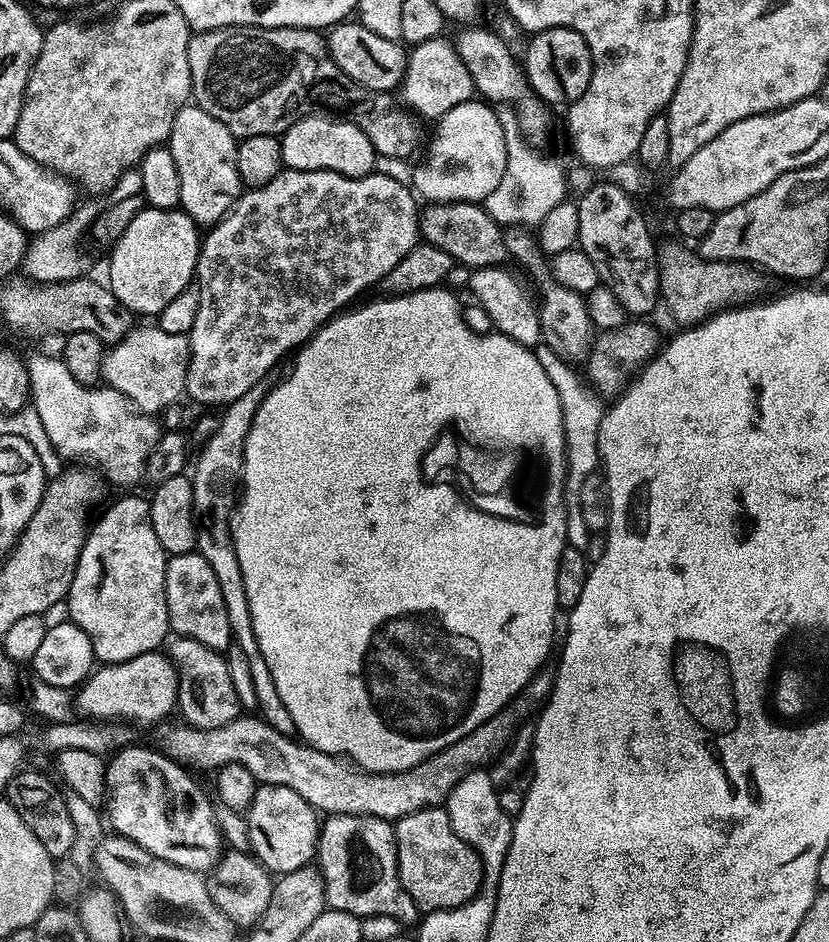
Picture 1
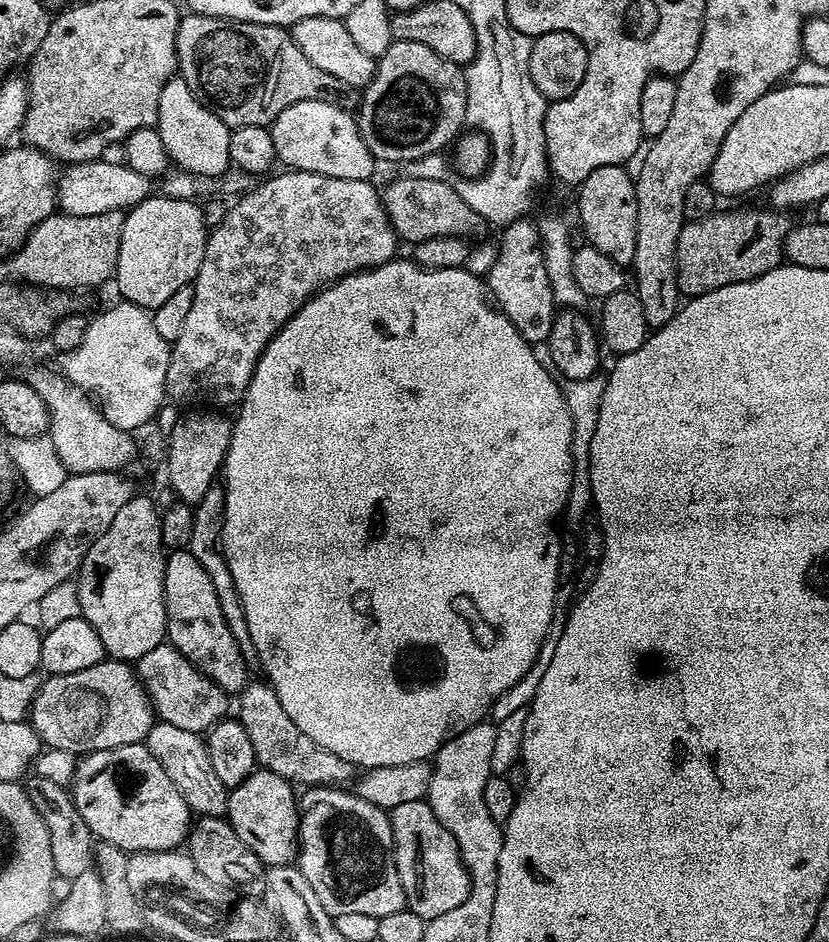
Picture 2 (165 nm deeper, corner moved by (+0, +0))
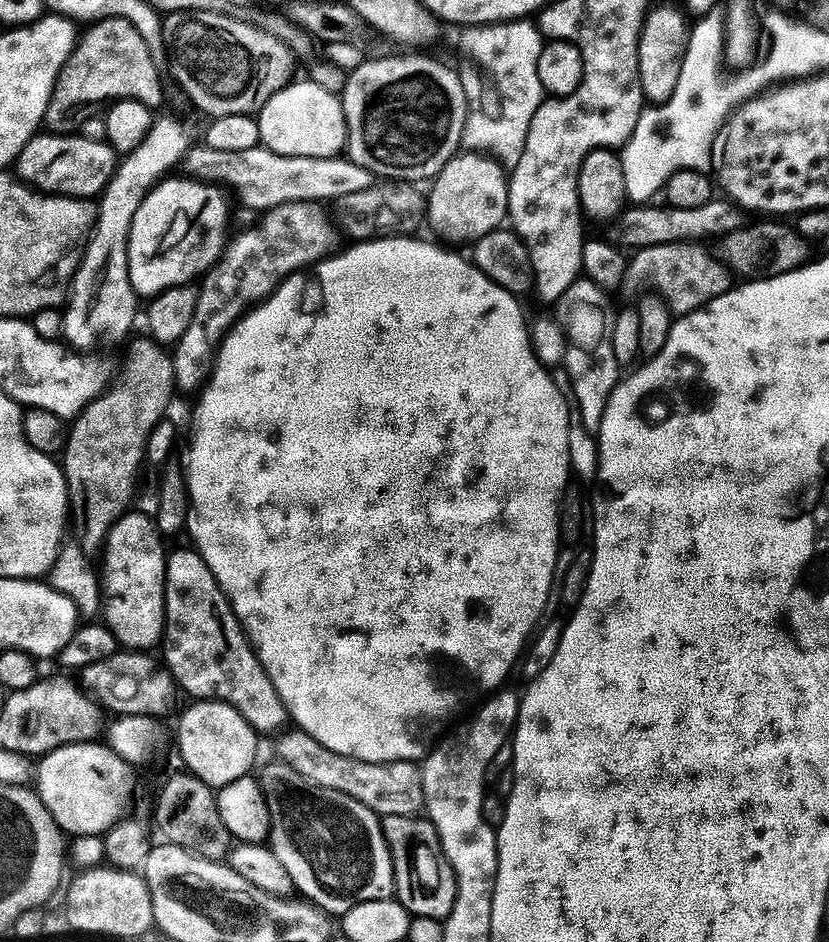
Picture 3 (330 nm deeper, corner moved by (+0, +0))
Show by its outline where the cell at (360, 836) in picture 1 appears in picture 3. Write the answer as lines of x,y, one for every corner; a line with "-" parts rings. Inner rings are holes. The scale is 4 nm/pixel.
279,762
271,763
266,765
261,772
258,772
260,786
264,789
264,797
270,810
270,830
268,831
267,843
270,845
273,854
278,858
278,862
282,862
283,868
286,869
286,874
290,874
293,889
297,893
301,892
299,895
305,901
315,904
317,908
328,914
333,914
332,912
342,914
346,910
358,906
358,902
393,899
396,891
394,866
392,865
392,855
388,849
384,831
380,825
381,817
377,816
375,812
371,812
362,802
358,802
358,798
350,798
350,794
338,794
338,790
326,790
326,786
318,786
314,782
302,778
302,774
298,774
298,770
294,770
290,766

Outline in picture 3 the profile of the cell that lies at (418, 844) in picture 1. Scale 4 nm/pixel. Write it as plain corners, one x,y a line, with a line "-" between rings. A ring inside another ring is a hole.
390,814
380,825
394,866
395,899
412,916
425,916
443,922
454,910
456,875
440,845
438,830
427,815

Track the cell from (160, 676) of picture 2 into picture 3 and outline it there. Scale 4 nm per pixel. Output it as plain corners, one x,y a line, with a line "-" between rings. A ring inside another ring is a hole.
117,650
110,658
102,658
102,662
79,669
78,680
107,711
109,708
120,716
164,718
176,704
176,679
158,663
157,657
155,660
144,650

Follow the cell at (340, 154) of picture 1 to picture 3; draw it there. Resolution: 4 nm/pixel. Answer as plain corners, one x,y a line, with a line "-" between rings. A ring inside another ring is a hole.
293,79
284,88
279,88
260,108
256,116
260,131
260,144
274,150
274,154
283,156
301,156
302,158
330,158
341,155
348,142
346,118
340,105
340,97
331,87
316,83
315,79

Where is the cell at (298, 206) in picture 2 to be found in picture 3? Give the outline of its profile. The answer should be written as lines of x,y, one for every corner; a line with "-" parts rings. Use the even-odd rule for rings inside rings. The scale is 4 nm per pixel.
315,200
279,204
267,209
253,228
227,241
220,259
199,281
194,318
190,318
186,334
182,334
170,352
176,386
181,393
203,389
221,341
245,312
266,299
287,276
318,264
337,251
336,243
342,232
337,221
324,213
324,208
323,203

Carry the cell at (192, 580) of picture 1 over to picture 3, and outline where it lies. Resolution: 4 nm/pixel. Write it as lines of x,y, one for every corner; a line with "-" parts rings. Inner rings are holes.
195,547
176,548
167,553
164,565
164,648
163,667
167,668
177,685
196,700
220,700
228,704
257,734
275,733
285,727
289,714
284,708
274,682
260,665
244,628
238,622
230,602
218,586
210,566

